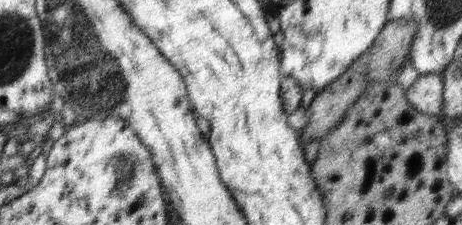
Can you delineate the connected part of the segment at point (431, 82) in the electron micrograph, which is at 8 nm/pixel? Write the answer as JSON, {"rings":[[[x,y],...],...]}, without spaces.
{"rings":[[[440,73],[420,74],[405,95],[418,111],[435,117],[442,112],[444,81]]]}

